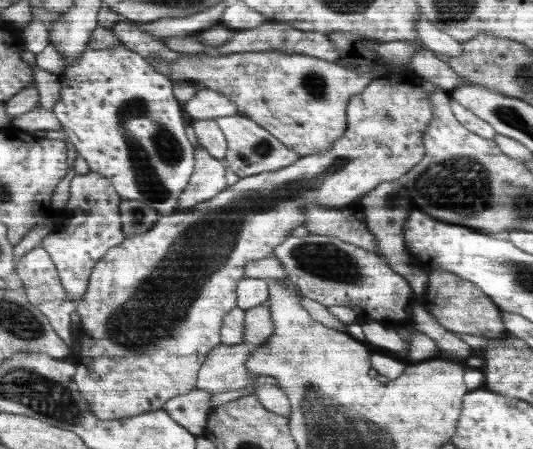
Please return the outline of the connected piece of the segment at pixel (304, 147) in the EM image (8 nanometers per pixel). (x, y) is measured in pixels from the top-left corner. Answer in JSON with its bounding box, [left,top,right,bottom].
[145,51,385,157]

